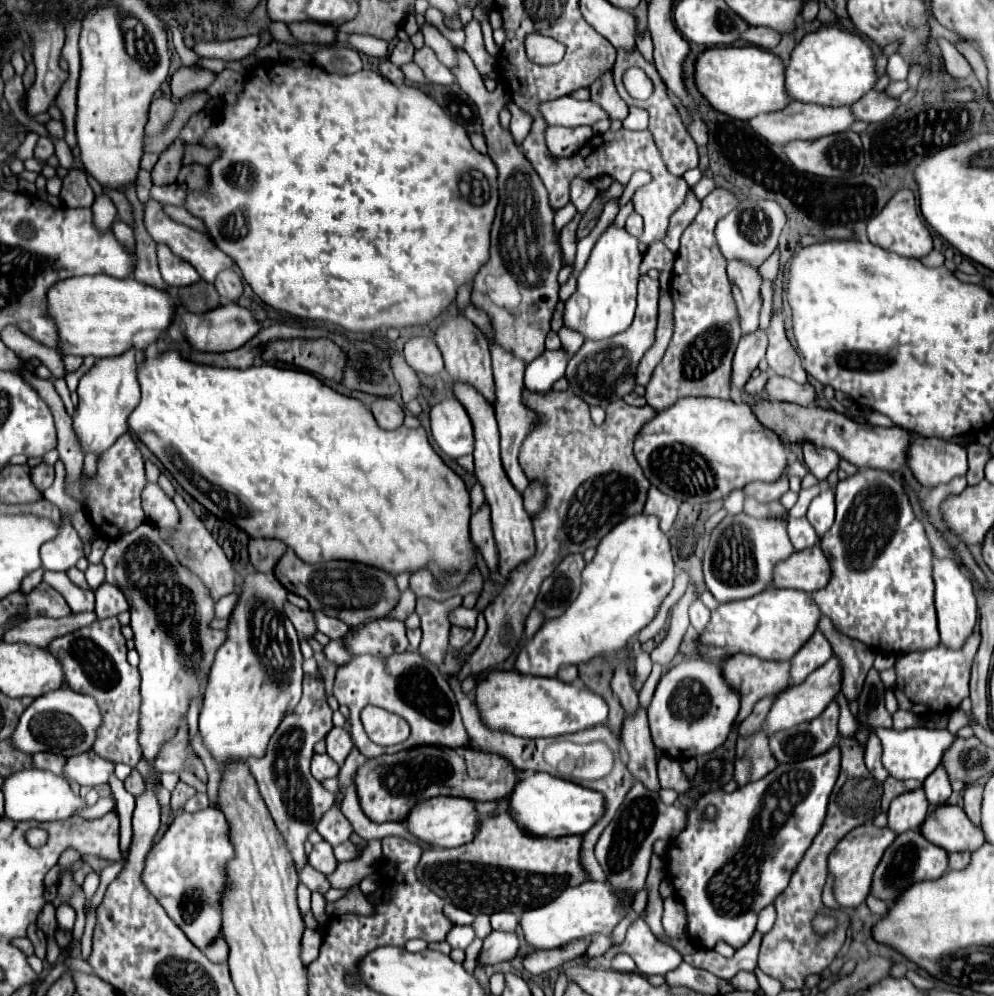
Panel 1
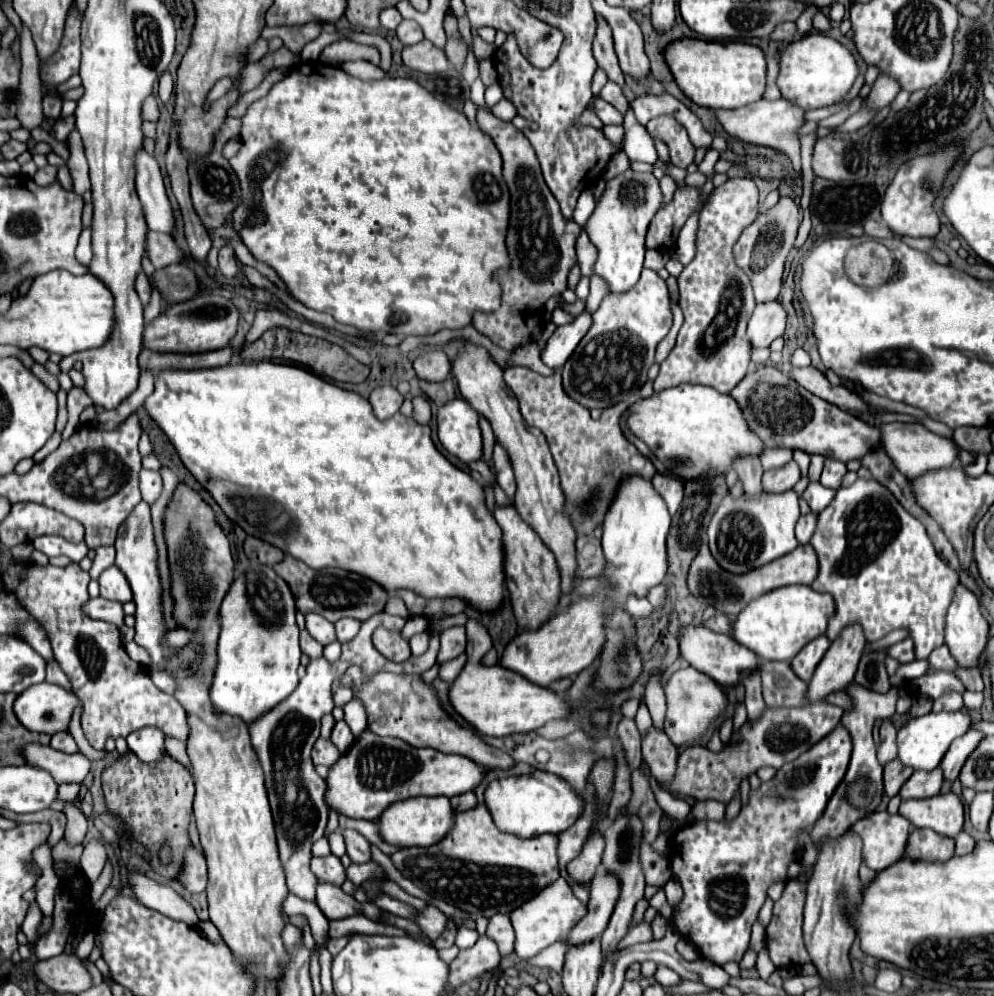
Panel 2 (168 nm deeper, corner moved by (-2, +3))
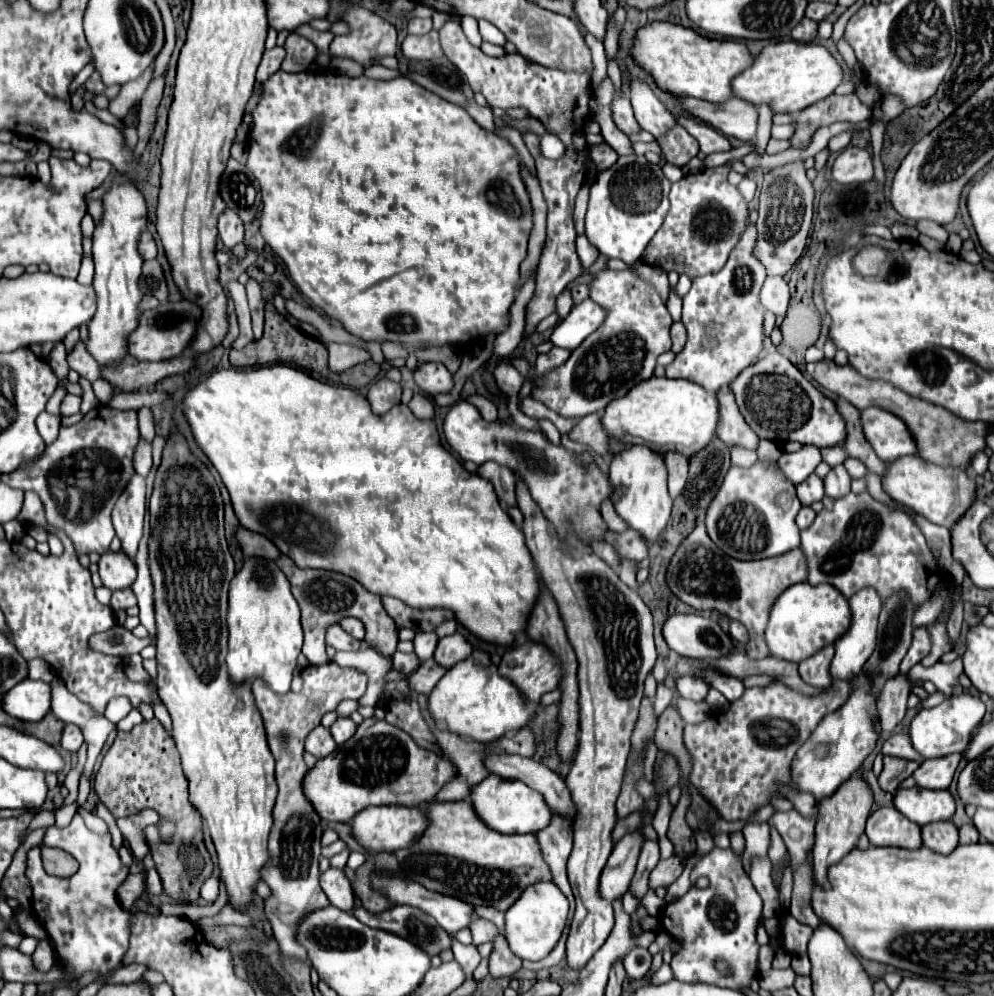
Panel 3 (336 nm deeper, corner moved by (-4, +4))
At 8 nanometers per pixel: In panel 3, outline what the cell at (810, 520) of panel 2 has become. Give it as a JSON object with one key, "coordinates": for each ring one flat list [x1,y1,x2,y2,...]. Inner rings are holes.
{"coordinates":[[809,506,801,508,801,512,797,514,797,526,799,526,799,530,809,528,813,524,813,520,815,520,815,512]]}

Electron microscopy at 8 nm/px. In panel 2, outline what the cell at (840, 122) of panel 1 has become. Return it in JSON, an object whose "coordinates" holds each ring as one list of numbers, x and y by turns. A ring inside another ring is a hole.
{"coordinates":[[761,99,761,101,755,101,747,107,741,107,741,109,733,109,733,111,723,111,723,109,717,109,715,111,715,119,723,125,723,129,745,141,745,143,753,143,753,145,767,145,767,147,775,147,783,153,789,155,789,159,793,161,793,169,797,173,801,173,801,159,799,159,799,139,795,135,795,129,803,125,803,109,791,105,789,101,785,99,779,99,779,101,767,101,767,99]]}

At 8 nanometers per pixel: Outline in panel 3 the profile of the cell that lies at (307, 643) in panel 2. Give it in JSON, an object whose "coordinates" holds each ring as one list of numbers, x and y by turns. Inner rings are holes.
{"coordinates":[[289,556,277,558,277,566,285,572,287,580,291,582,291,592,295,600,299,602,301,608,301,626,305,632,305,644,303,644,303,654,311,664,323,664,327,662,325,654,325,628,329,624,339,622,343,616,353,616,359,618,365,624,364,640,370,646,377,646,377,650,385,656,391,656,397,650,397,624,395,620,385,612,381,604,381,596,371,594,365,590,357,580,331,572,331,570,313,570,313,568,299,568]]}

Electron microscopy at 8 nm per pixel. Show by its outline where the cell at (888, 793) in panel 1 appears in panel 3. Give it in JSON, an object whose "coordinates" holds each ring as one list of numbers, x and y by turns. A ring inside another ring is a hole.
{"coordinates":[[885,756,883,758,883,772,879,776,879,786,885,792,895,792,897,786,909,778,915,770,919,768,919,762,915,760,905,760,905,758,895,758,895,756]]}

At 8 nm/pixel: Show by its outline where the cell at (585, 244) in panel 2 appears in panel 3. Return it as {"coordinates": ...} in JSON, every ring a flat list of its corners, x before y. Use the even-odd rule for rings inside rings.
{"coordinates":[[603,268,593,274,593,280,587,286,589,298,605,308,605,322,571,352,565,366,549,372,549,376,539,380,533,390,537,400,567,418,583,418,591,412,605,410,611,400,625,396,633,386,649,380,653,376,657,356,671,348,669,328,673,320,665,300,653,284,641,280,629,270,613,272]]}

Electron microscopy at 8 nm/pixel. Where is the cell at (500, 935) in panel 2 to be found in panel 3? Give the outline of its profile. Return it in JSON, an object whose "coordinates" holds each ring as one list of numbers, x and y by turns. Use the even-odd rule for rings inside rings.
{"coordinates":[[499,932,495,936,495,940,493,940,493,952,489,956,489,972,491,972,491,976,495,976,495,978,499,978,499,976,511,978,511,976,517,974,519,968,521,968,521,958,515,956,509,950,505,934]]}

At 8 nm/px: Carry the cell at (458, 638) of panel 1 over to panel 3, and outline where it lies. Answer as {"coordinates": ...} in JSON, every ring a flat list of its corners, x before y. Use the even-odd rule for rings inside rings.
{"coordinates":[[455,632,455,634,449,634,439,640,437,650,435,650,435,660,441,666,451,668,453,664,465,660,471,650,473,650,473,646,467,642,467,638,461,632]]}

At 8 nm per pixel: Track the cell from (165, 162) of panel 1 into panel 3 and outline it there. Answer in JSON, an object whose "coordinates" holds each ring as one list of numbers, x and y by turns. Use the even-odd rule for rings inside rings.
{"coordinates":[[275,46,273,50,265,50,261,66,259,66,259,84,267,82,269,76,273,76,279,70,283,58,285,58,285,48,281,46]]}

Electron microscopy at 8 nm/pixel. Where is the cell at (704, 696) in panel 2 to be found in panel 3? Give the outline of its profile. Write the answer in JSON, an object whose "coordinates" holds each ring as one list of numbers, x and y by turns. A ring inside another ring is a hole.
{"coordinates":[[679,676,677,678,677,690,683,698,701,702,709,692,709,684,699,676]]}

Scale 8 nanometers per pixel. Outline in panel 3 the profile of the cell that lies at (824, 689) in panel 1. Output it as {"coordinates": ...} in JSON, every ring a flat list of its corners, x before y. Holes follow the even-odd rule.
{"coordinates":[[861,590,861,592,857,592,857,596,849,598,849,606,851,606,851,624,849,624,847,632,835,642,835,656,829,666,833,680,853,680,855,676,859,676,865,660,871,656,871,652,875,648,877,616,881,612,881,600,877,600,877,592]]}

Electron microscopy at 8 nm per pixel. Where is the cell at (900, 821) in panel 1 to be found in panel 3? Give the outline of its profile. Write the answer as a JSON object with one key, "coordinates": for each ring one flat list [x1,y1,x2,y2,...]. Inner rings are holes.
{"coordinates":[[961,754,945,756,941,760,925,760,913,772,913,778,919,788,929,788,929,790,949,788,959,762,961,762]]}

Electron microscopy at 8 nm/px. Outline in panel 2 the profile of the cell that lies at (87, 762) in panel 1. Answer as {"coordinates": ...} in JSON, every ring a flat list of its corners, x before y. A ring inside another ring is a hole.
{"coordinates":[[27,745,27,749,23,749,23,757,29,765,35,765,51,773,51,777,59,785,81,783,91,769,91,761,83,753,67,755,63,751,55,751,49,745]]}

